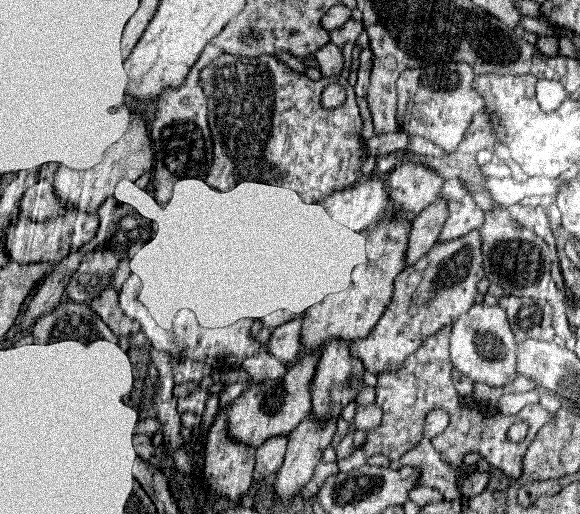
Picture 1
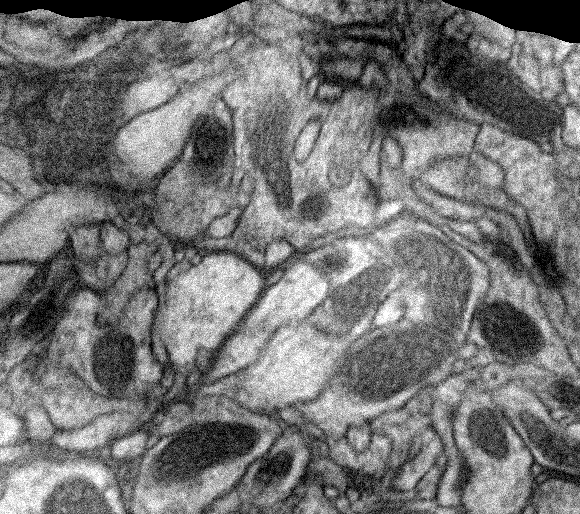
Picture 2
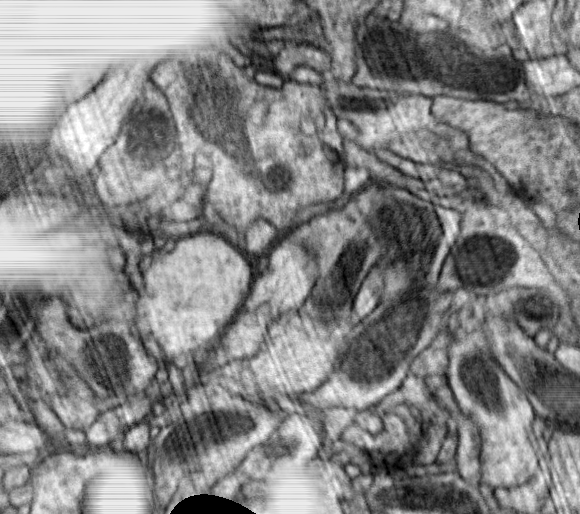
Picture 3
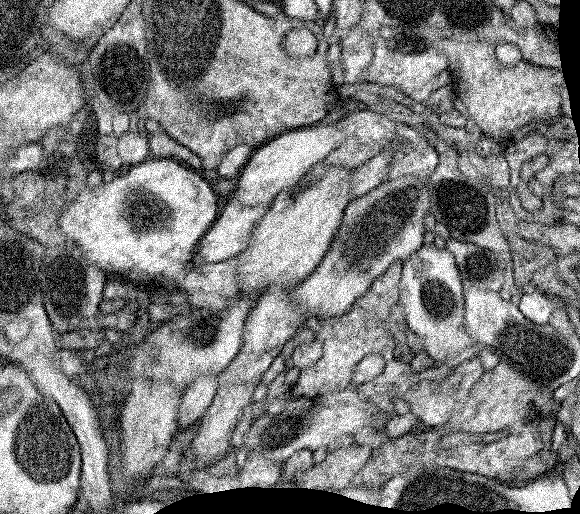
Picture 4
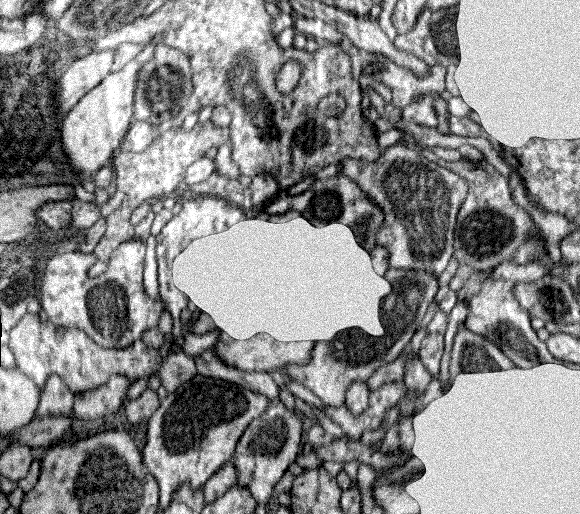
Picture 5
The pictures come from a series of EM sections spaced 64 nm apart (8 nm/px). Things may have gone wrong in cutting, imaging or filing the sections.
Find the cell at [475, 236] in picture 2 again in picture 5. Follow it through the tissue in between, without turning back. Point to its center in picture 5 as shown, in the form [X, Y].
[449, 155]

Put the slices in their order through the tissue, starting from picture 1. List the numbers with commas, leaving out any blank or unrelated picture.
1, 4, 3, 2, 5

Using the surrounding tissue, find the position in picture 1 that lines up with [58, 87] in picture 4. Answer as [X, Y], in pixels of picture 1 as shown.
[116, 160]

